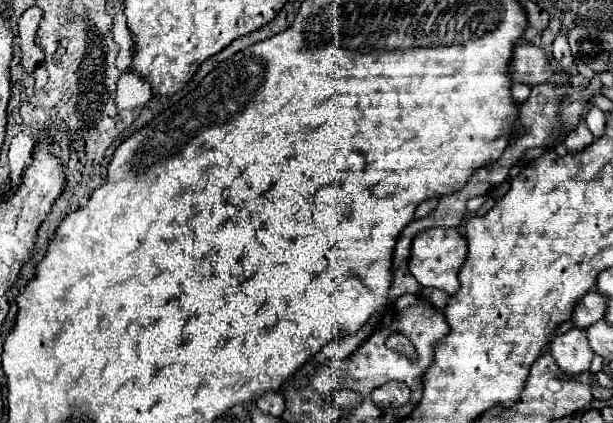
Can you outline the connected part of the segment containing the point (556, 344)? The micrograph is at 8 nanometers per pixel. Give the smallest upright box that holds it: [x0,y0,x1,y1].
[549,327,593,375]

